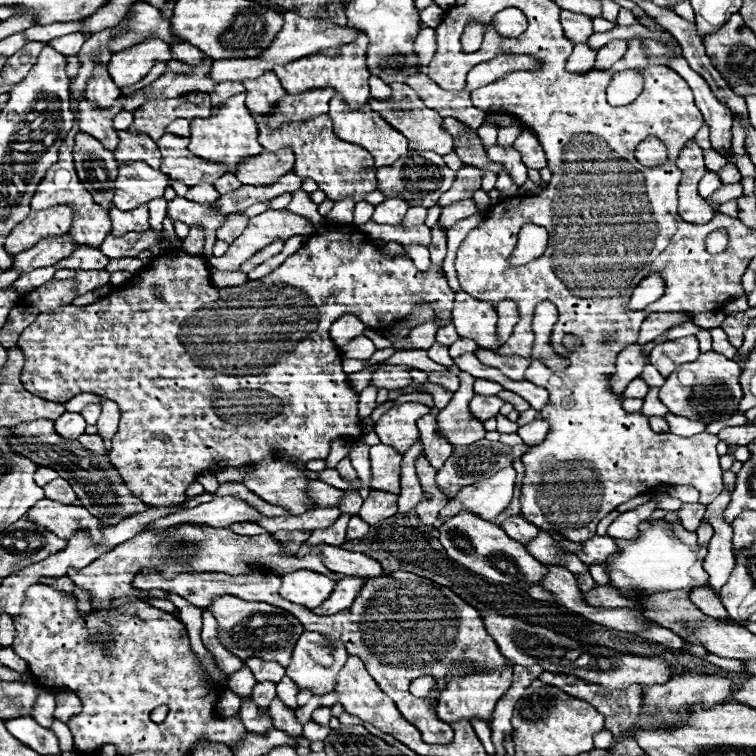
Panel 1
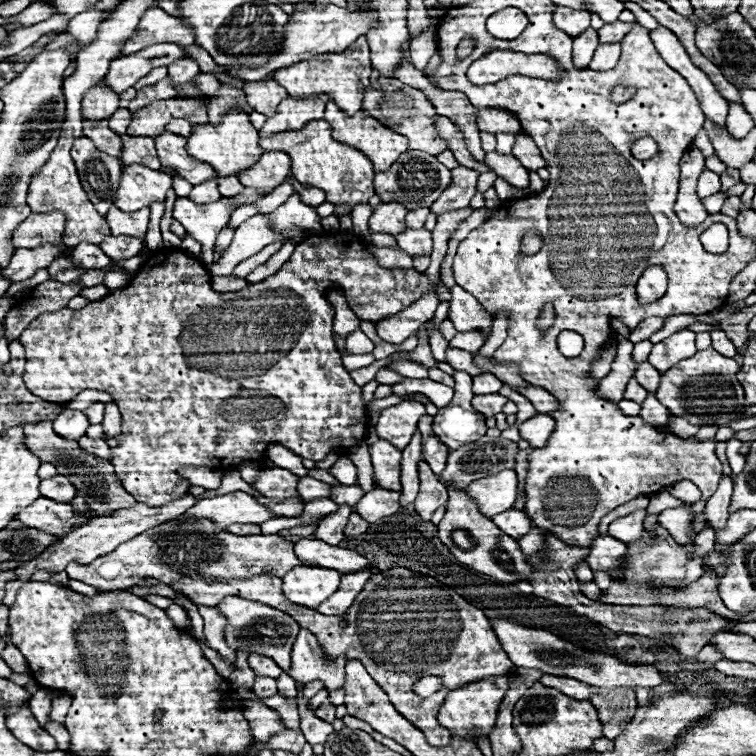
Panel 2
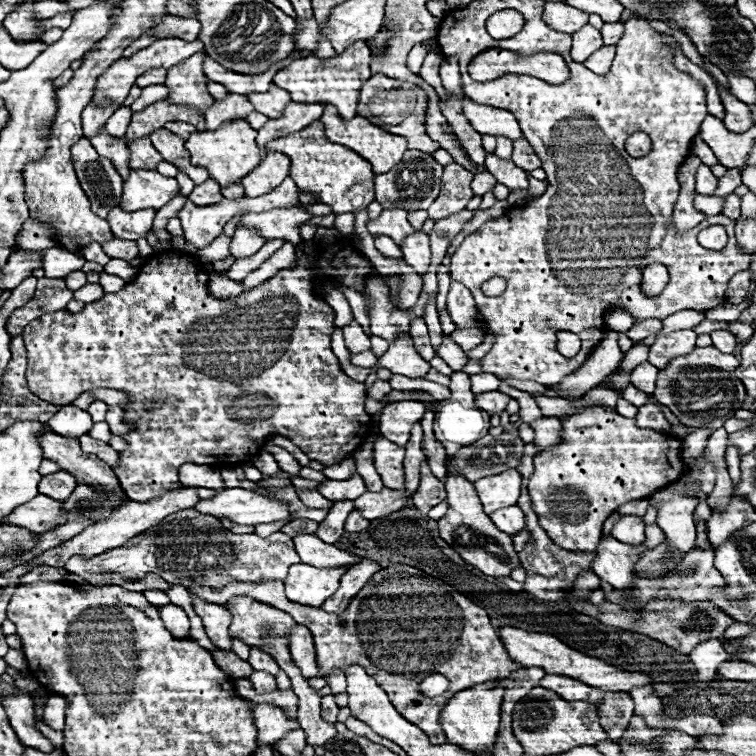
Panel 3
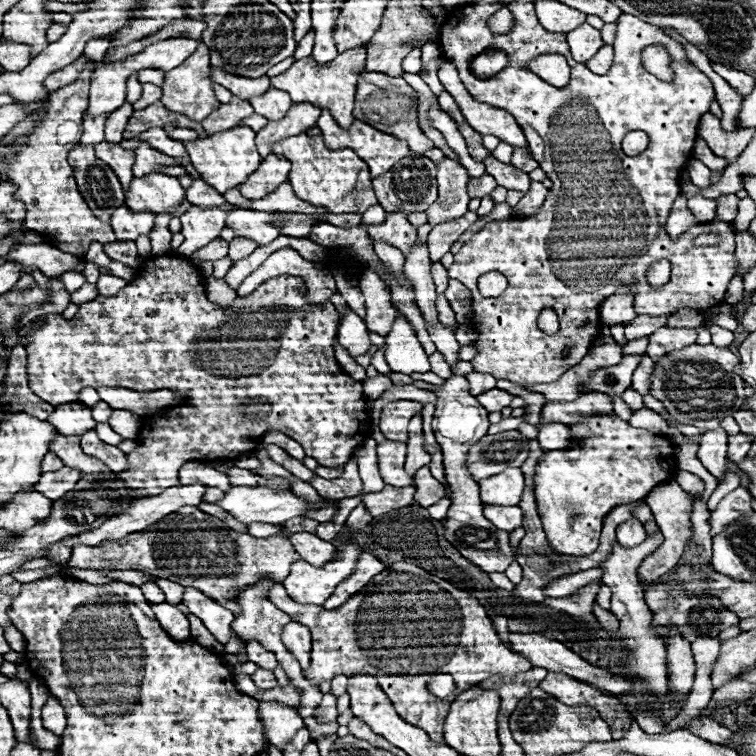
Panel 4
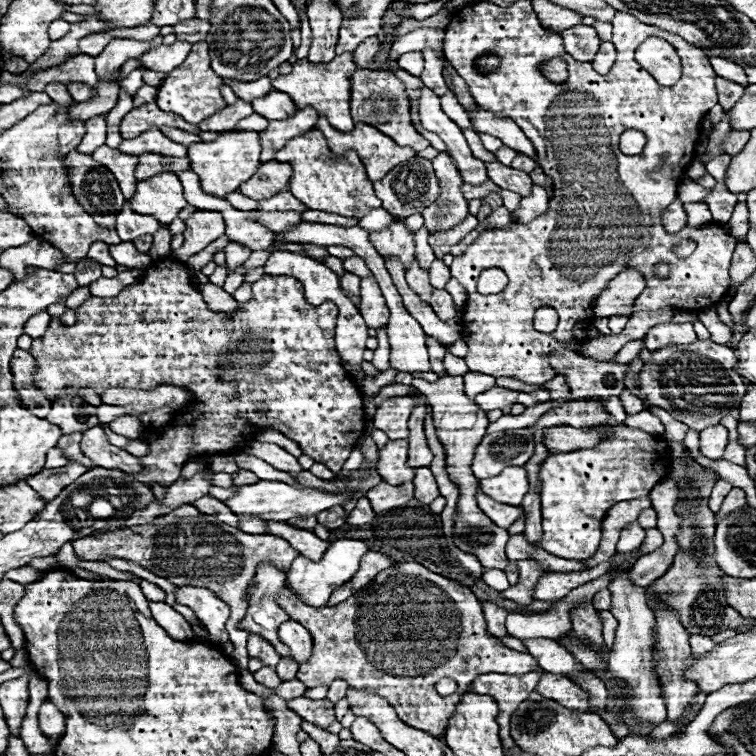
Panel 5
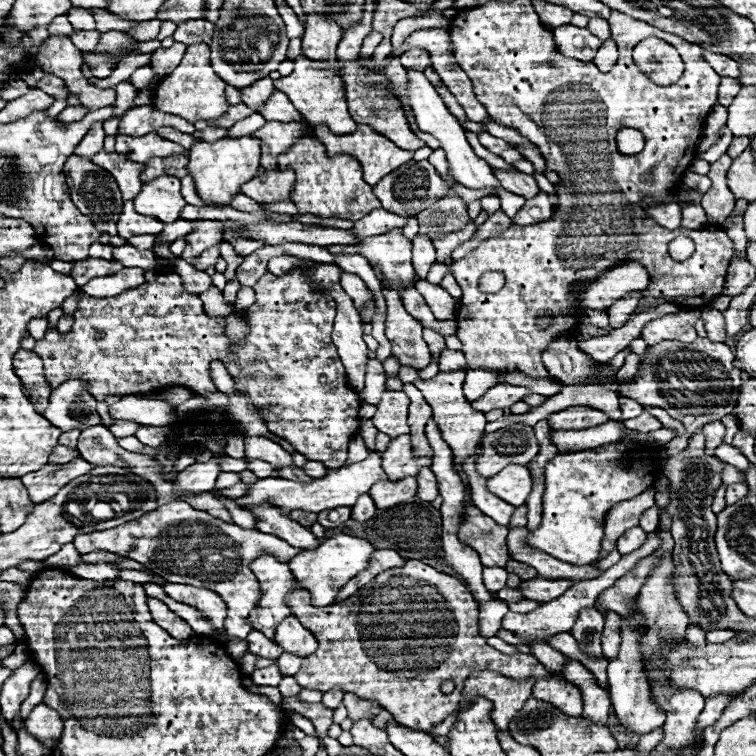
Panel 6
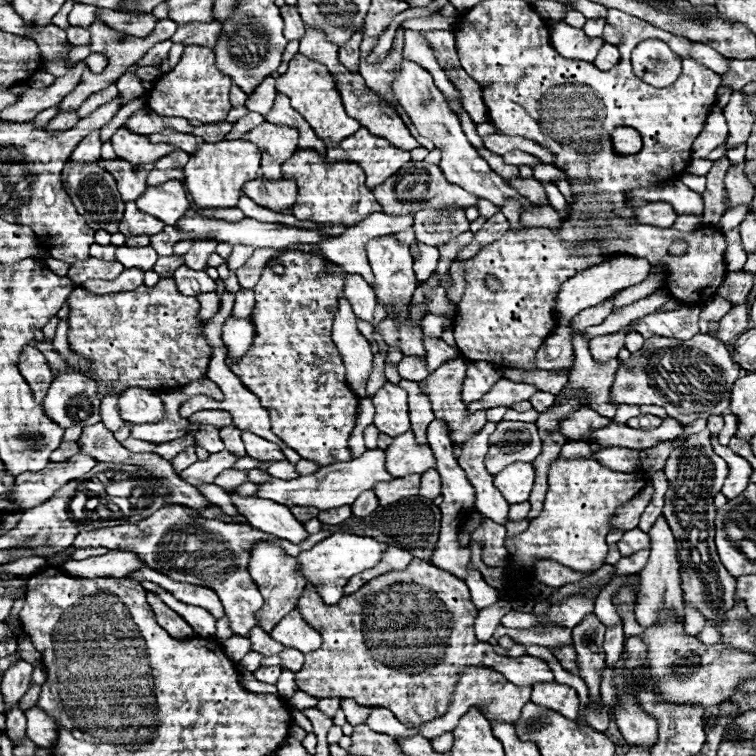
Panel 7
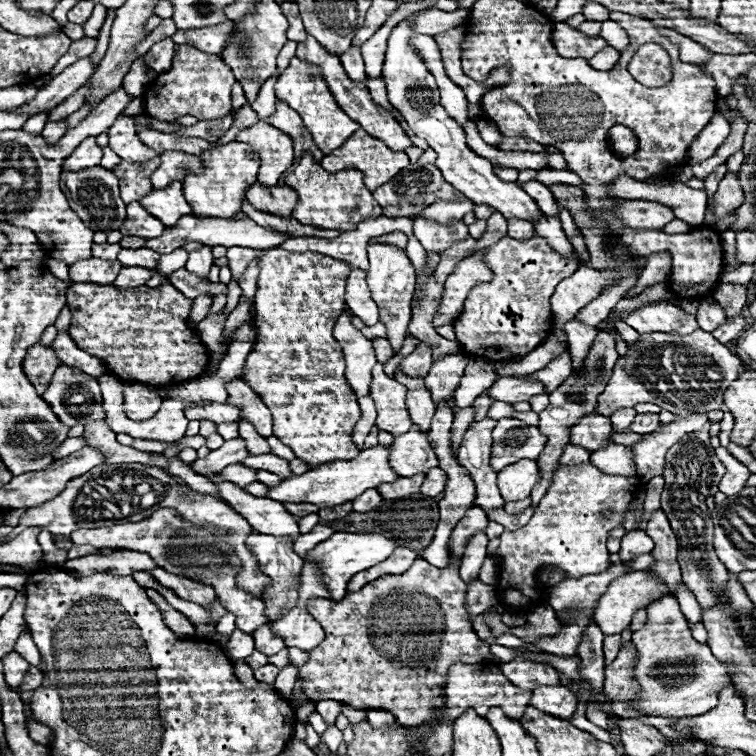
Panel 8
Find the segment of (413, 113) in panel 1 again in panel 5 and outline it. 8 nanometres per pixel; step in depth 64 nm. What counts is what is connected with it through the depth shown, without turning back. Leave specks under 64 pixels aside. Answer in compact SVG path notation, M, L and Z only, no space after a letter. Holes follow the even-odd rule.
M358 68L351 77L352 98L350 112L354 122L364 122L390 136L402 148L412 148L416 152L428 148L428 140L424 140L410 122L410 102L400 80L390 72L374 72L374 70Z

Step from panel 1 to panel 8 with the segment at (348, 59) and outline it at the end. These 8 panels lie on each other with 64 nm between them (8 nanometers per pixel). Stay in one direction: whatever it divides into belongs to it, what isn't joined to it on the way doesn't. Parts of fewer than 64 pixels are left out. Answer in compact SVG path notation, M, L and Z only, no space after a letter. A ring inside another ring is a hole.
M294 58L290 66L280 74L276 82L276 96L278 100L284 100L292 110L300 114L304 126L312 134L312 140L324 154L340 148L340 144L344 144L344 140L348 140L348 136L352 136L352 132L360 128L360 124L348 118L342 112L342 108L336 104L336 100L330 96L330 90L326 88L324 80L318 76L316 66L302 62L300 58Z

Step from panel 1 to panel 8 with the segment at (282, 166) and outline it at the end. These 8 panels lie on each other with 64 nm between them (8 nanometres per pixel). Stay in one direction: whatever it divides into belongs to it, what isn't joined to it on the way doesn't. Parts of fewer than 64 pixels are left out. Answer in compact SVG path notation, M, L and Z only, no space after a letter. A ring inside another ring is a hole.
M252 184L252 188L248 188L248 192L246 192L246 200L256 210L288 218L288 216L292 216L292 210L294 210L294 206L298 202L298 196L288 186L264 188L260 184Z

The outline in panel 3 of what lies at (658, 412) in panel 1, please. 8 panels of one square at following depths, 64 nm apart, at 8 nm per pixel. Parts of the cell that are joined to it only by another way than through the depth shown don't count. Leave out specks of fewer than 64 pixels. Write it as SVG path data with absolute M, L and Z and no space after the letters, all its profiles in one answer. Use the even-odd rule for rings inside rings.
M646 402L642 408L638 408L636 424L644 426L644 428L652 428L656 432L670 432L670 424L664 418L664 414L660 412L660 408L656 404L650 404L650 402Z

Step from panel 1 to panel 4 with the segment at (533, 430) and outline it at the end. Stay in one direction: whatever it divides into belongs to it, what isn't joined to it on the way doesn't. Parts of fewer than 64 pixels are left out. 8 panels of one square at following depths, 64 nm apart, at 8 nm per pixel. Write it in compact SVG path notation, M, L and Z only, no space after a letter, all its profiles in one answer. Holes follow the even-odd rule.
M542 424L538 432L538 442L544 450L560 450L572 444L572 432L566 424Z

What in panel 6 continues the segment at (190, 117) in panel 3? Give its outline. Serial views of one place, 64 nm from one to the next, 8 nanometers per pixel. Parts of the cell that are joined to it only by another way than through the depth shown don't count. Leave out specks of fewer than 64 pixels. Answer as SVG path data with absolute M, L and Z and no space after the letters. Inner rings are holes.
M134 106L128 110L120 122L120 134L128 136L144 136L148 132L158 130L160 126L172 126L180 132L194 134L194 124L188 124L188 120L180 120L178 116L168 116L152 106Z

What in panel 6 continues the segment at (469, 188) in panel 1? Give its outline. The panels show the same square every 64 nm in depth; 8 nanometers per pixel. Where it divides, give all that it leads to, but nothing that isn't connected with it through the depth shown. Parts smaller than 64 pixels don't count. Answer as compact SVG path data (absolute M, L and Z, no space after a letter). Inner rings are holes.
M436 148L436 150L430 154L428 162L430 162L438 172L440 172L440 176L442 176L442 178L452 180L452 178L448 176L448 164L446 164L446 156L444 156L444 150L442 150L442 148ZM446 196L432 204L432 208L426 208L424 212L416 214L418 220L418 234L434 240L438 236L446 236L450 232L462 230L470 218L466 212L466 204L456 196Z

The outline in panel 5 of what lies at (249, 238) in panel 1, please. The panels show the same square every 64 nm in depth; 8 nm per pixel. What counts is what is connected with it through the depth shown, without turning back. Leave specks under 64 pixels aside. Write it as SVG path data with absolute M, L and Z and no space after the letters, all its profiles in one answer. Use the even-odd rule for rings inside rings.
M230 242L230 244L224 248L224 254L226 254L226 262L228 262L228 272L234 272L236 268L240 268L240 266L248 260L250 250L246 250L246 248L240 246L240 244Z

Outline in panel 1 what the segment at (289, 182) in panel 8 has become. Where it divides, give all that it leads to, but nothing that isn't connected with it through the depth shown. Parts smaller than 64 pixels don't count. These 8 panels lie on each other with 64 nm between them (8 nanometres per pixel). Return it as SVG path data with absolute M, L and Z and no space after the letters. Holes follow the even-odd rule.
M266 114L264 122L258 126L258 142L270 152L276 152L276 148L290 148L296 156L294 174L300 178L312 178L318 188L326 192L328 200L352 198L354 202L362 202L368 192L376 190L376 168L372 156L364 148L336 138L332 132L332 120L328 116L316 116L302 124L286 124L284 128L276 130L266 126L268 118L270 114Z

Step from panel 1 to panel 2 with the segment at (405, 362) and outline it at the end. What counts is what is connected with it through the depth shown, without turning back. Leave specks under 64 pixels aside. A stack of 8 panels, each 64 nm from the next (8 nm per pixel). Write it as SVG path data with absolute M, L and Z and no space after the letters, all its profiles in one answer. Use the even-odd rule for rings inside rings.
M422 324L416 332L418 338L418 346L410 352L410 358L424 364L426 368L434 368L436 360L432 360L432 352L430 352L430 344L428 344L428 332L426 332L426 324ZM376 360L374 364L370 364L370 366L366 366L366 368L358 368L358 370L348 370L348 374L352 376L352 380L358 384L358 386L364 386L366 382L370 382L374 376L376 376L376 372L380 370L380 368L384 368L388 364L388 360Z

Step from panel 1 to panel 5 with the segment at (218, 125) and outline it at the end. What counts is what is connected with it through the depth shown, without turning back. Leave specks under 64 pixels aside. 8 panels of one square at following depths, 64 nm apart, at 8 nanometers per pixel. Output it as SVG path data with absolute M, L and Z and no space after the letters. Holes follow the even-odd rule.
M224 132L214 142L196 142L188 146L190 168L198 174L202 190L226 198L230 192L236 192L238 186L252 178L260 166L260 138L256 132Z

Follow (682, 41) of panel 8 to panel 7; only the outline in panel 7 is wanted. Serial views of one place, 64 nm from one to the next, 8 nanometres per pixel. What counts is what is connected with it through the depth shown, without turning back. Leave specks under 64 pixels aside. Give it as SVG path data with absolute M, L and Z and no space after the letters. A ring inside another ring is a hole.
M690 42L690 52L688 52L688 56L692 56L694 60L698 60L698 64L708 66L708 68L714 70L716 74L724 74L724 72L728 70L728 66L726 66L726 58L720 56L716 50L708 48L706 44Z

